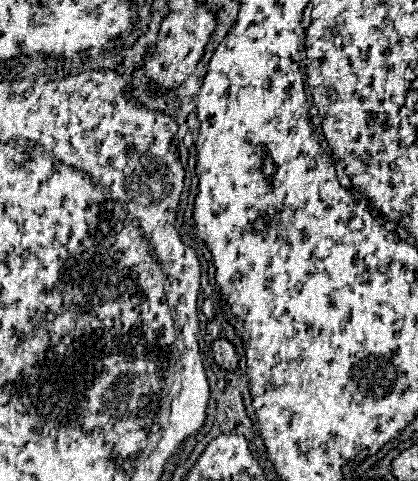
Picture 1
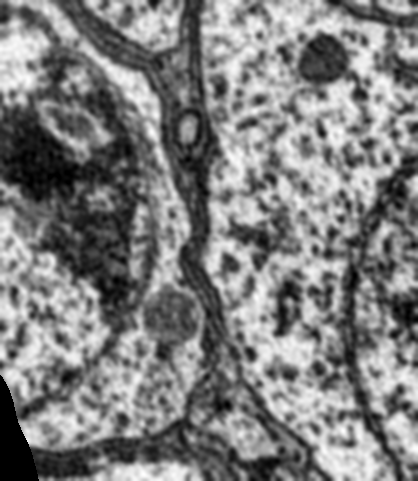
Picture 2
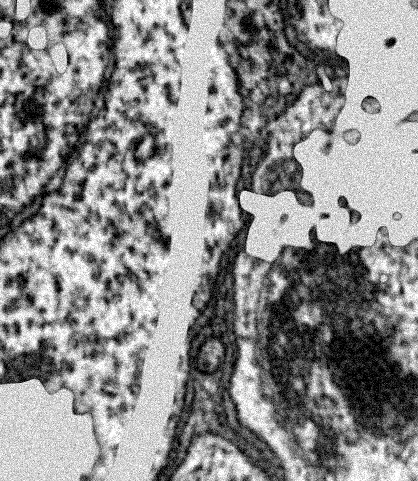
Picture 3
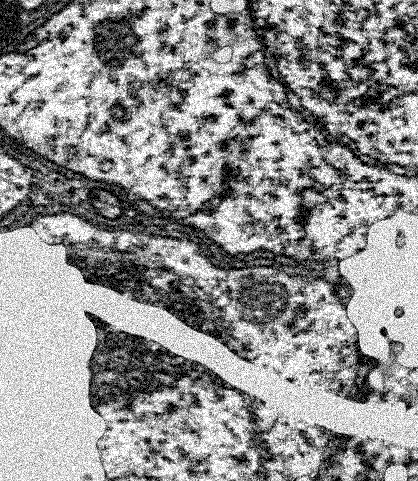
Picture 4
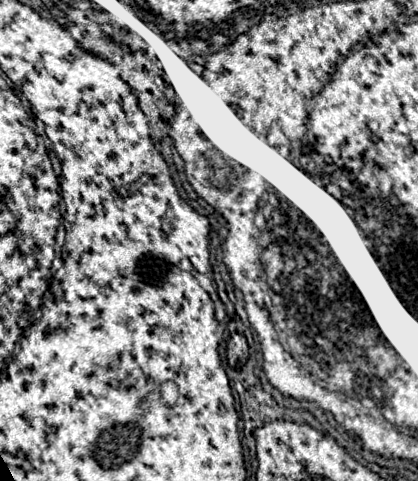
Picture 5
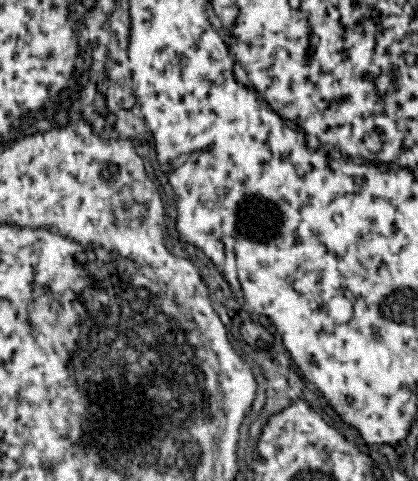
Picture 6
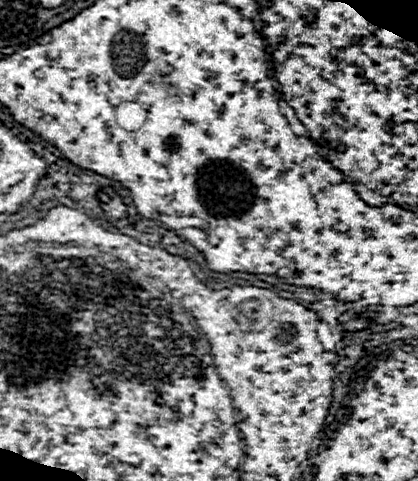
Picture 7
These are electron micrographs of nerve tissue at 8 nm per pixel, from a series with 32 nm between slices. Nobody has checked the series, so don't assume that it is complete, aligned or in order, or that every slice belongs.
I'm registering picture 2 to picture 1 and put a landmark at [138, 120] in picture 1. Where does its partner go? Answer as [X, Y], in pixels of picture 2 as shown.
[181, 377]

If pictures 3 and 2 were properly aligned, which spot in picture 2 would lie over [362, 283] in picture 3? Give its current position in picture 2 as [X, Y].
[60, 248]

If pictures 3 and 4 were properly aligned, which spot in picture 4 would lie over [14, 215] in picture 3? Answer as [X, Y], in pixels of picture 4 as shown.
[273, 49]

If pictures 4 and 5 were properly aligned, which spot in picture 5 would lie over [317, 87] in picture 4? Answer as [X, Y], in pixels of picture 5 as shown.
[28, 255]

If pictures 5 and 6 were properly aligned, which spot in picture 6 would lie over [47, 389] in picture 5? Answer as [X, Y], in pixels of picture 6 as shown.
[401, 217]

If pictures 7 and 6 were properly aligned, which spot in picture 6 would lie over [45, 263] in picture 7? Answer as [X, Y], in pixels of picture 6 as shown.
[199, 406]

